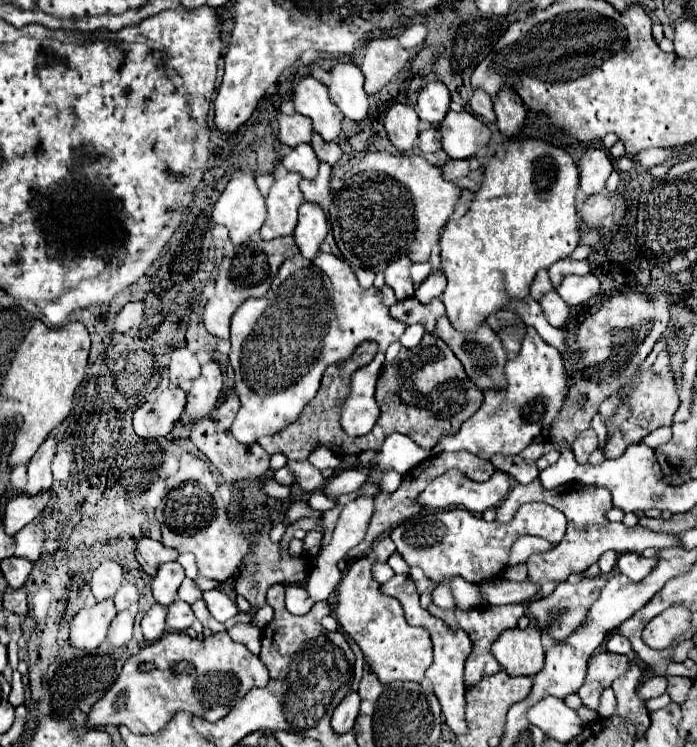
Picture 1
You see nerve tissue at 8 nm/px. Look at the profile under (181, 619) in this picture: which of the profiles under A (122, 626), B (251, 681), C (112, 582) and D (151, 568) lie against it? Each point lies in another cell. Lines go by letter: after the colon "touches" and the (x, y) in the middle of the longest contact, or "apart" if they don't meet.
A: apart
B: touches (175, 630)
C: apart
D: apart

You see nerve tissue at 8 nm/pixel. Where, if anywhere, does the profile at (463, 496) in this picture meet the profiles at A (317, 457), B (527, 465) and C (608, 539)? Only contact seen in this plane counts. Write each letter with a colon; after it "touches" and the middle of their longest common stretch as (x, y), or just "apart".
A: apart
B: touches (507, 473)
C: touches (506, 495)

